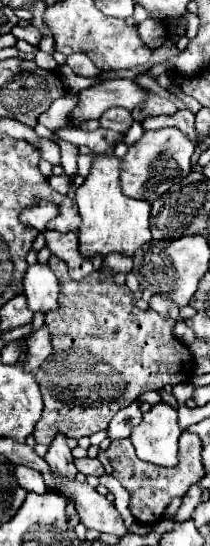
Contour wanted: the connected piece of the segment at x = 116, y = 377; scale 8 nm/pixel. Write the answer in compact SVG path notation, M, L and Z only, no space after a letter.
M52 256L48 266L60 282L60 306L58 310L46 314L46 326L50 330L50 342L54 350L36 372L36 382L40 384L44 400L42 418L34 430L38 444L50 446L56 434L64 434L66 438L76 440L82 436L92 436L94 432L106 430L112 416L120 408L130 406L146 390L162 390L166 384L176 386L190 382L194 356L190 354L188 346L184 346L174 336L174 318L162 316L152 308L146 312L140 310L134 306L128 286L116 286L110 276L102 276L98 270L90 274L90 278L74 282L70 280L66 264L62 260Z

